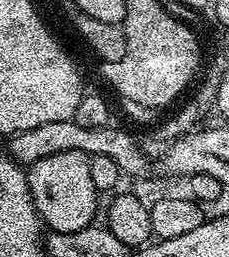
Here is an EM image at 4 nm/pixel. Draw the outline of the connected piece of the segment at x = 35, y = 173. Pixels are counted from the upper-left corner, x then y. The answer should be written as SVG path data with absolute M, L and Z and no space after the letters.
M65 150L61 154L49 154L49 158L41 158L41 162L26 169L31 201L35 203L39 219L51 232L76 232L96 223L95 211L98 208L100 211L101 196L93 186L90 161L91 157L81 150Z

